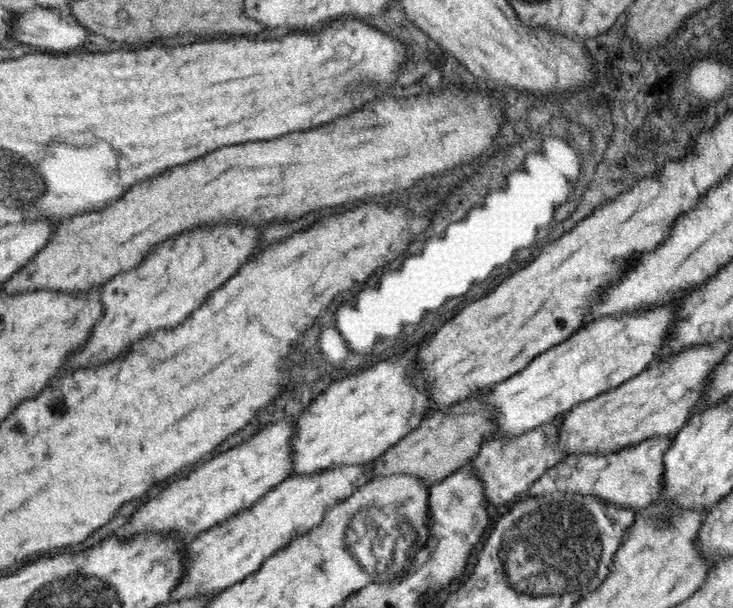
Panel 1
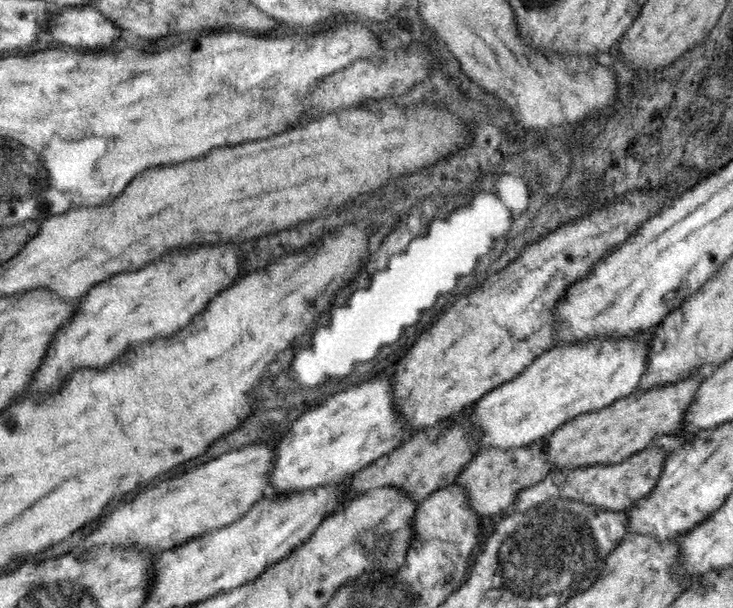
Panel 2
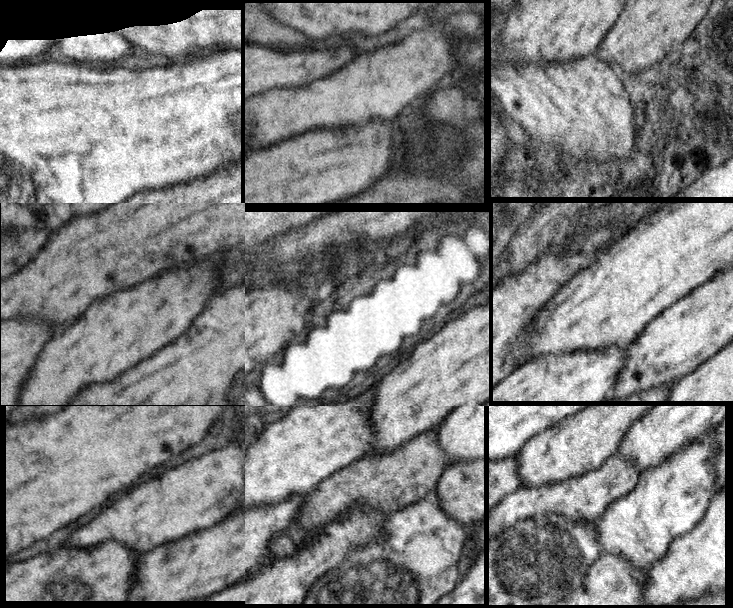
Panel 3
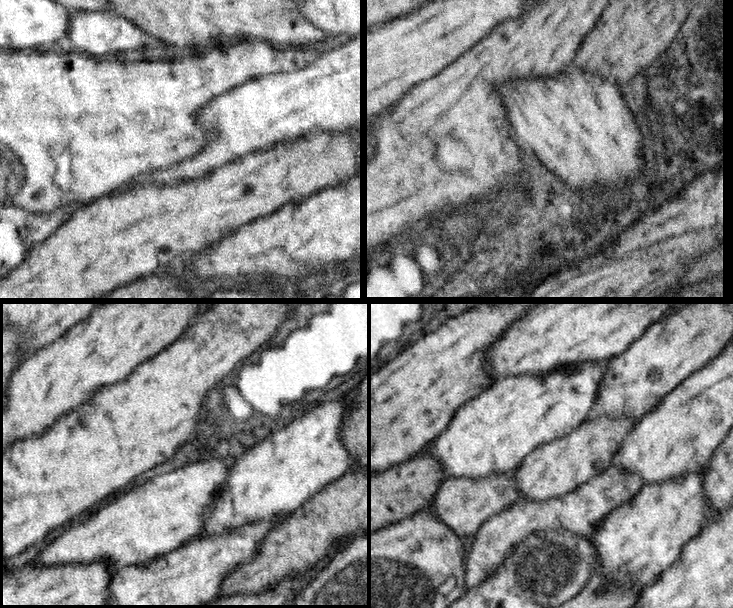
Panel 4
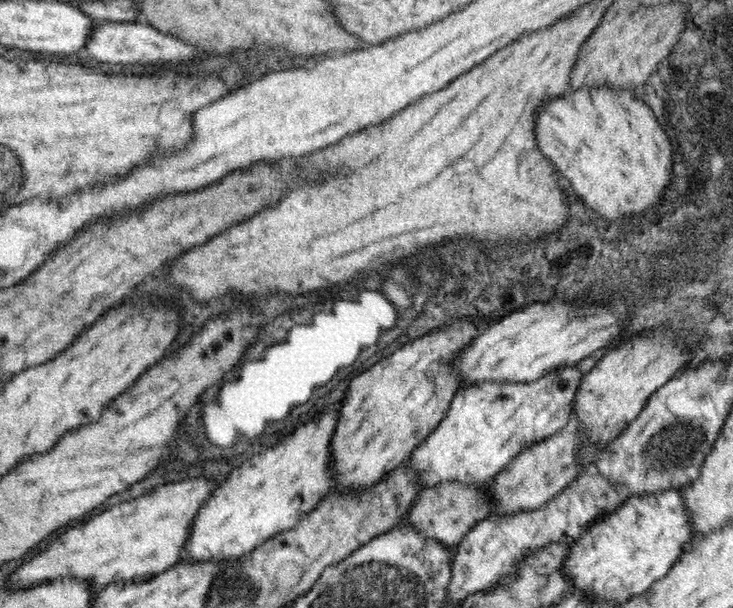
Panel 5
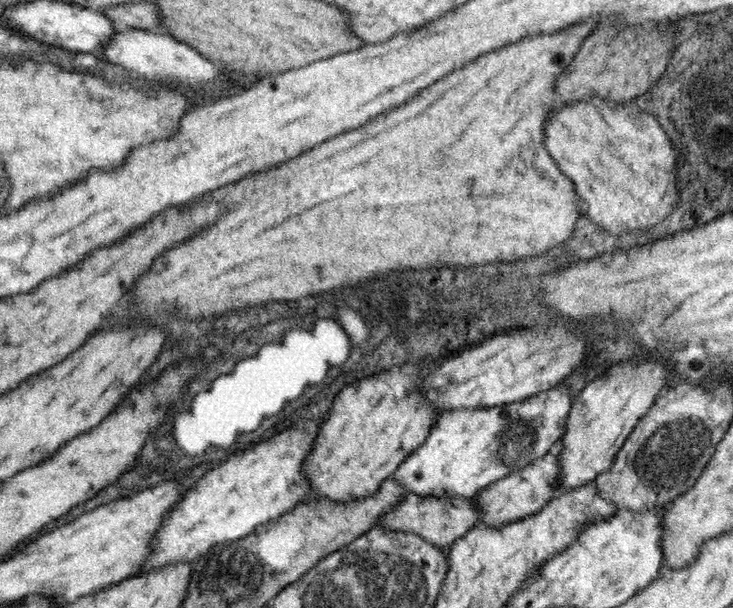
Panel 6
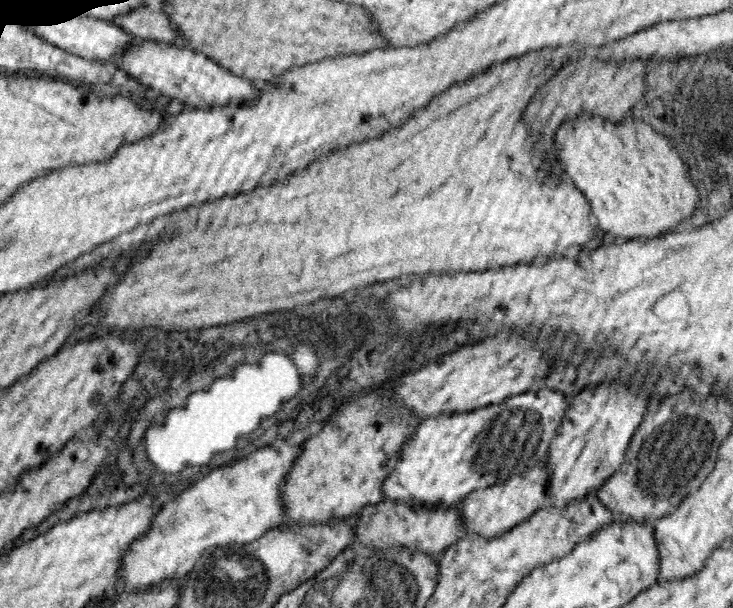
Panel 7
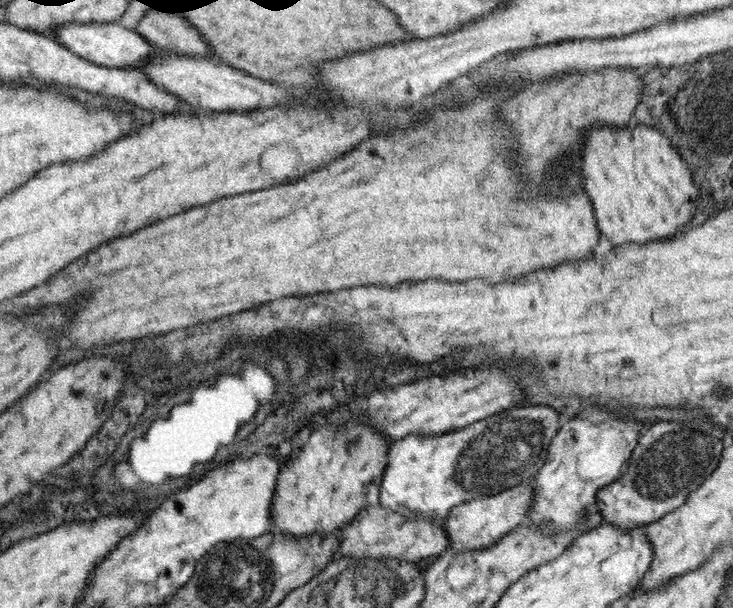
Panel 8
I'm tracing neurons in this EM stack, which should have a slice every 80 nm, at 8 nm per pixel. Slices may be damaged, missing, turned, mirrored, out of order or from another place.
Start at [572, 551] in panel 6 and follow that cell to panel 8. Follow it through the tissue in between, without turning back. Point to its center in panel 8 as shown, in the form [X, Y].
[553, 600]

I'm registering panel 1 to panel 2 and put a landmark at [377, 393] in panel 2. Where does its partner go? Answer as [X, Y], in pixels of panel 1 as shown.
[373, 390]

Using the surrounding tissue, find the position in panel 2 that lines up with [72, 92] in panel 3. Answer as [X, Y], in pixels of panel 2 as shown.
[83, 83]

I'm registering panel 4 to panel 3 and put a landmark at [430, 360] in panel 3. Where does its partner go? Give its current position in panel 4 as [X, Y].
[435, 352]

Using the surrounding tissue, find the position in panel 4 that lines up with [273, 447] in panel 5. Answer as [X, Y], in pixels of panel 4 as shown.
[268, 441]

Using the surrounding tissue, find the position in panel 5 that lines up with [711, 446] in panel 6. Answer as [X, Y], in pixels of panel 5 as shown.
[709, 443]

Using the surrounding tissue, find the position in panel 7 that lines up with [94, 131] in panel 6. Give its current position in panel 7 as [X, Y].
[90, 133]

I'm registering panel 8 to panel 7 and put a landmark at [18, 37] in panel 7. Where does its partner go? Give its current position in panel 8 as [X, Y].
[16, 37]

